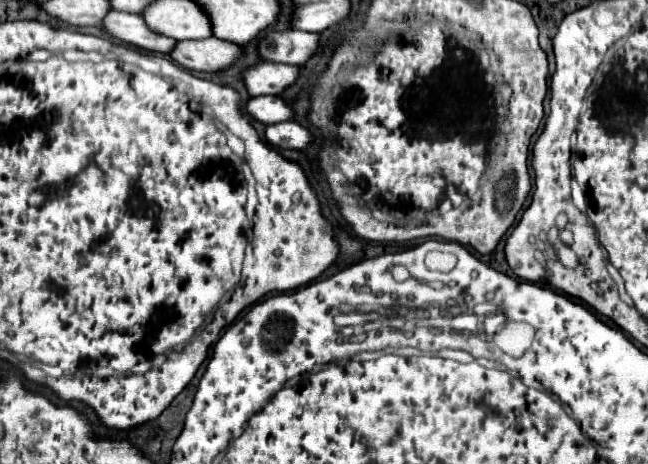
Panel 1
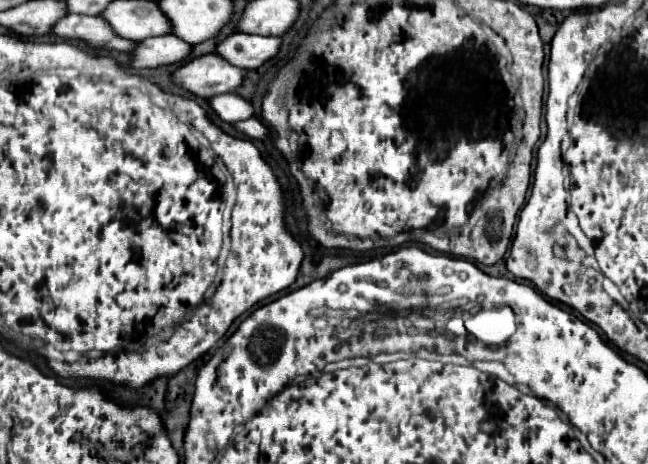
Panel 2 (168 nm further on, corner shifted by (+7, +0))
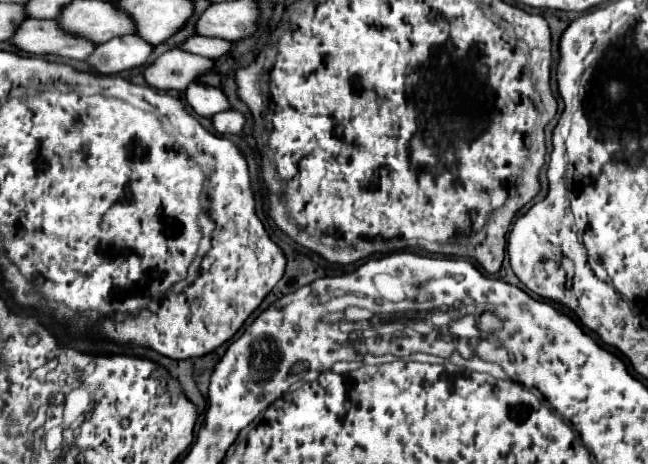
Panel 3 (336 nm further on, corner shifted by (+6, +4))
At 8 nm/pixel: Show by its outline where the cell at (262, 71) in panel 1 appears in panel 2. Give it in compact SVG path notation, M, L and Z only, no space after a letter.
M206 54L186 62L174 74L174 82L196 96L212 98L218 94L230 94L244 86L248 72L248 68L234 66L222 56Z

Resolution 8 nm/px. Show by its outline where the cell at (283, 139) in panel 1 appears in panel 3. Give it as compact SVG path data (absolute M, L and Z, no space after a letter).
M227 110L227 112L219 112L211 118L213 128L219 134L239 134L243 124L245 124L245 116L241 112L235 110Z

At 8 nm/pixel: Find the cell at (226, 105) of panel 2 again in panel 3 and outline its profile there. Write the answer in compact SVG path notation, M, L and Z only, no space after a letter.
M193 82L185 88L185 100L193 108L195 114L211 118L217 112L229 110L229 102L219 88Z

